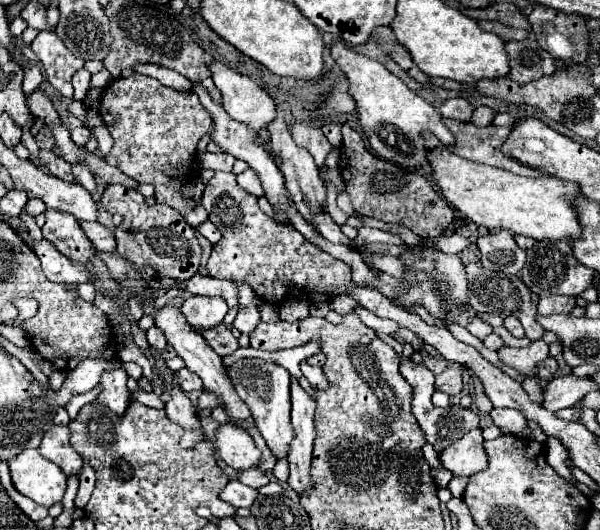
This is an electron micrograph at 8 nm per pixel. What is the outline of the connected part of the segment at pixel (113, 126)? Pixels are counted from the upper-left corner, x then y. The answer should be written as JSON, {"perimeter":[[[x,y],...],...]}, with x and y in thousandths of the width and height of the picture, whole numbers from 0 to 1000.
{"perimeter":[[[238,140],[185,151],[172,170],[165,215],[188,257],[188,279],[175,306],[198,317],[228,343],[258,351],[258,377],[302,400],[322,430],[332,430],[345,404],[335,389],[315,392],[315,381],[298,366],[298,355],[325,340],[318,306],[328,294],[328,268],[348,249],[352,223],[335,200],[325,174],[295,174],[272,162],[265,151]]]}

